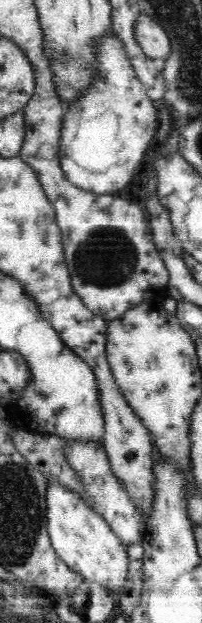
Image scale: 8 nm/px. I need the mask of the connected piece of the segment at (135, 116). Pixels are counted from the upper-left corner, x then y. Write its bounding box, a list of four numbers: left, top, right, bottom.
[60,33,158,195]

